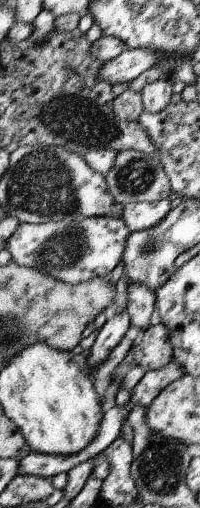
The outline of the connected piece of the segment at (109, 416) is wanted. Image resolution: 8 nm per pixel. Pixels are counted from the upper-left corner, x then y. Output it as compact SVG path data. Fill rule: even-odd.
M170 361L166 367L162 367L162 369L158 369L158 371L148 371L148 373L144 373L144 377L136 383L136 387L132 389L132 393L130 393L130 403L126 405L126 407L112 407L112 409L108 409L106 413L104 413L104 417L102 417L102 421L100 421L100 427L98 427L98 433L96 433L96 437L92 439L92 443L90 445L86 445L86 449L84 451L80 451L80 453L76 453L76 455L66 455L66 457L56 457L56 455L42 455L42 453L28 453L22 461L18 461L18 475L24 475L24 477L42 477L42 479L52 479L56 473L68 473L70 469L74 469L76 465L80 465L80 463L86 463L86 461L90 461L90 459L94 459L100 451L106 451L118 437L120 437L120 427L122 427L122 421L128 417L128 413L132 411L132 407L136 407L136 405L142 405L142 407L150 407L152 405L152 401L154 401L154 397L158 397L158 393L162 391L162 389L166 389L172 381L176 381L176 379L180 379L184 375L184 369L178 365L178 363L174 363L174 361Z

